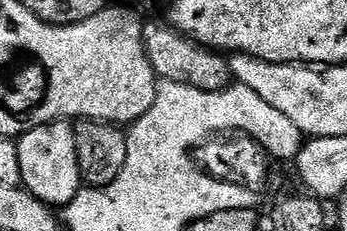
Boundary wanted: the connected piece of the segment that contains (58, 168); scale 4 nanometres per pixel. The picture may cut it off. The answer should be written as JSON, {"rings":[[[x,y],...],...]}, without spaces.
{"rings":[[[68,121],[52,122],[22,134],[16,143],[24,189],[50,208],[64,208],[83,188],[73,127]]]}

